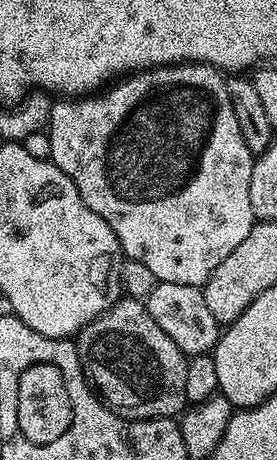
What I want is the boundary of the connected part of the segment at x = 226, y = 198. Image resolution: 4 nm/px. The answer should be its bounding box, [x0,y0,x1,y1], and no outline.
[46,63,257,287]

